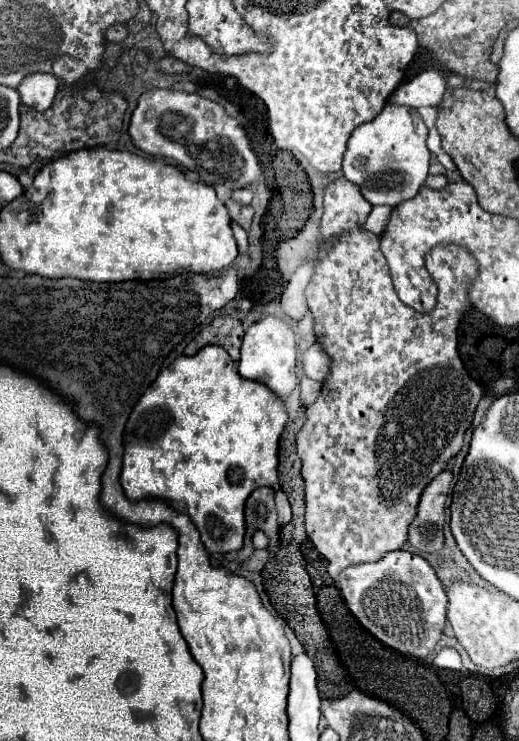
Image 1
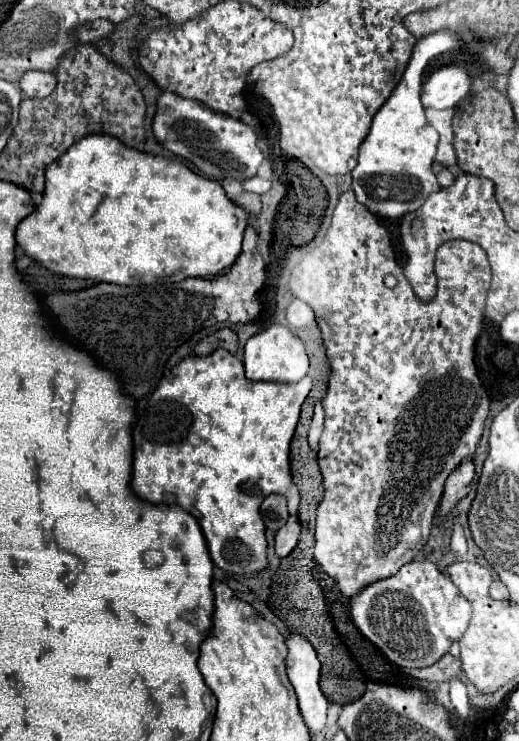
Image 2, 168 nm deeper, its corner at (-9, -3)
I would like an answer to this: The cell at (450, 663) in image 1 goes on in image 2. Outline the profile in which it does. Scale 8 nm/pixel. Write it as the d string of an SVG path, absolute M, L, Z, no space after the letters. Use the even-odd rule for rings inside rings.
M458 677L450 679L450 699L452 699L452 705L456 707L458 715L462 719L468 719L470 703L468 703L468 693L466 693L466 683Z

